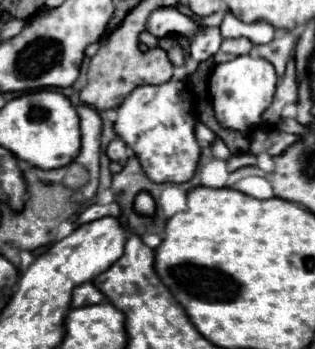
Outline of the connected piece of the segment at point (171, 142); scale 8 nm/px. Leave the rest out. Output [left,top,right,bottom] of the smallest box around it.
[115,80,201,182]

